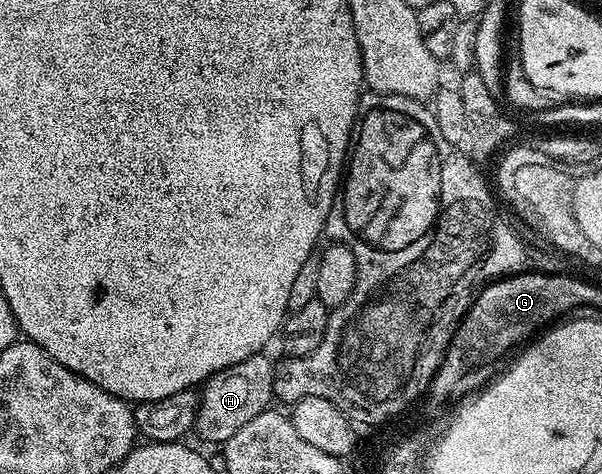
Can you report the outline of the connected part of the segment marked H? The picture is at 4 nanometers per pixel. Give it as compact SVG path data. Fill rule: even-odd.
M261 352L247 357L246 360L212 375L203 383L198 396L199 408L196 410L196 436L199 435L217 446L221 445L232 438L247 422L269 409L274 400L273 376L276 366L265 356L266 354Z

